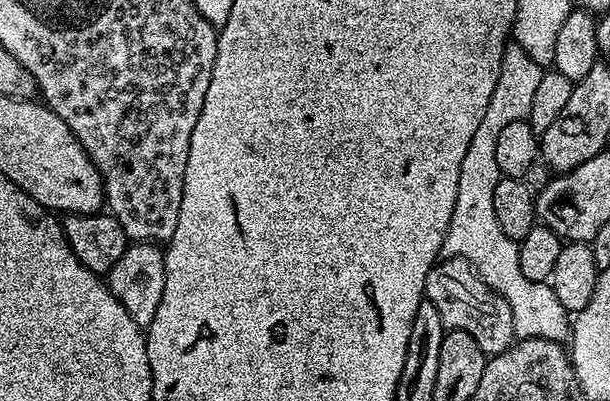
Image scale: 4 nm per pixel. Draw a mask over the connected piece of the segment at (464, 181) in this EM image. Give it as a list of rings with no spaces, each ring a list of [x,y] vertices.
[[[508,44],[497,87],[493,87],[493,99],[489,99],[485,116],[477,126],[473,139],[469,139],[469,151],[465,151],[465,159],[461,159],[457,203],[453,207],[453,219],[449,223],[449,231],[445,235],[445,243],[439,256],[465,259],[482,277],[483,282],[497,295],[501,295],[505,303],[509,303],[509,311],[513,311],[513,331],[518,340],[549,339],[563,343],[568,340],[571,331],[569,314],[565,307],[561,307],[547,281],[525,279],[525,274],[521,271],[519,242],[509,239],[509,235],[501,231],[501,223],[493,211],[493,191],[501,176],[497,167],[497,138],[503,128],[509,127],[509,123],[527,119],[544,72],[544,66],[537,64],[520,45]]]

